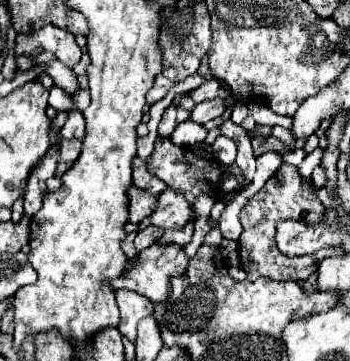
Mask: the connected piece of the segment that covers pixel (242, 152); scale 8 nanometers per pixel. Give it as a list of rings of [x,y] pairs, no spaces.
[[[223,123],[221,133],[237,143],[237,161],[235,163],[243,171],[245,179],[251,183],[253,173],[255,173],[255,157],[253,157],[253,149],[251,149],[251,141],[249,141],[247,131],[243,131],[241,127],[237,127],[233,123]]]

